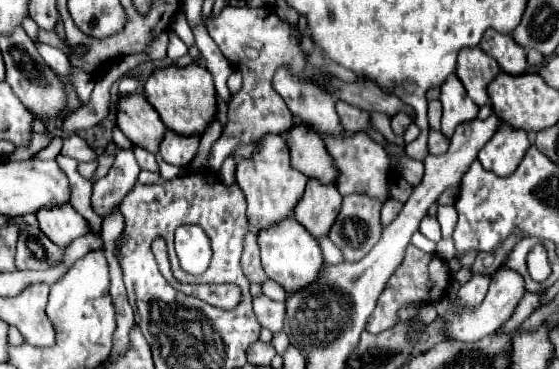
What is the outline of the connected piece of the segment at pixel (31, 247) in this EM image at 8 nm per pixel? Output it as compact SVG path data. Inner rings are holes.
M23 227L17 241L17 269L49 269L63 257L63 249L55 247L39 227Z

